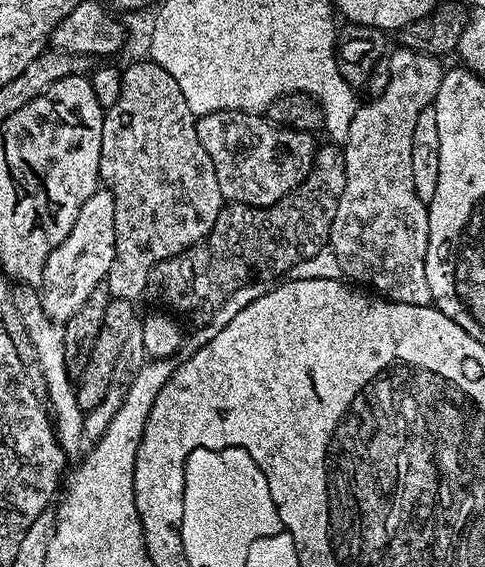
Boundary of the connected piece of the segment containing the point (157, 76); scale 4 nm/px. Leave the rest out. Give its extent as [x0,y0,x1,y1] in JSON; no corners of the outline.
[98,62,224,301]

